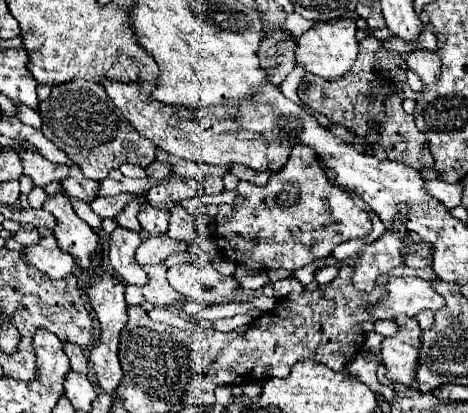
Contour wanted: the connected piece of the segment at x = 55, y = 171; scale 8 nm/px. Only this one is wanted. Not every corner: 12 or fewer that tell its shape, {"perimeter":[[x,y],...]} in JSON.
{"perimeter":[[32,151],[22,153],[24,175],[38,187],[62,183],[68,165]]}

